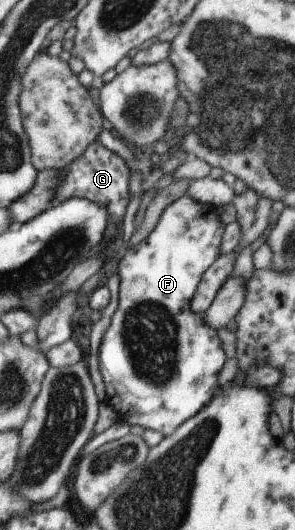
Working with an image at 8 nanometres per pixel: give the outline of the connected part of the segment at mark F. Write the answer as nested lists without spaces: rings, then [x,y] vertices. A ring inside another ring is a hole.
[[[189,195],[166,206],[151,234],[138,245],[130,245],[121,254],[117,273],[120,275],[118,309],[110,320],[98,358],[106,384],[106,401],[121,421],[144,429],[173,435],[185,422],[193,418],[218,394],[218,372],[224,364],[224,350],[216,331],[205,324],[202,316],[192,310],[193,296],[205,272],[218,258],[224,224],[216,210],[200,204]]]

